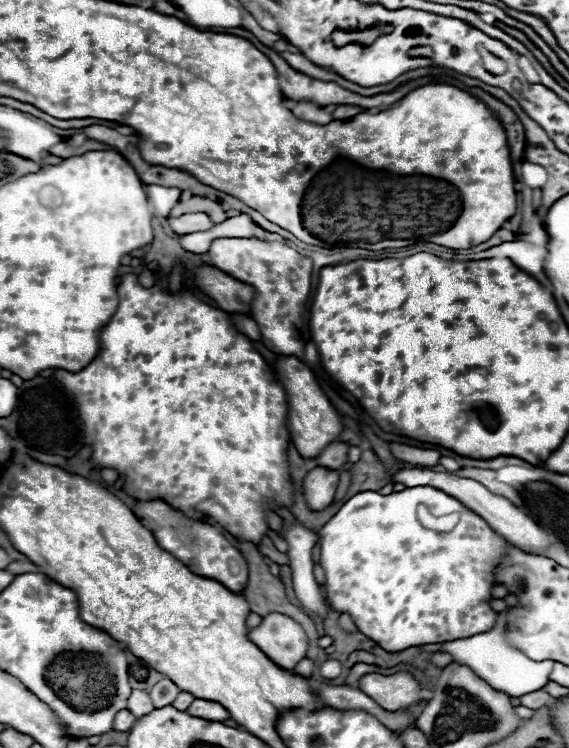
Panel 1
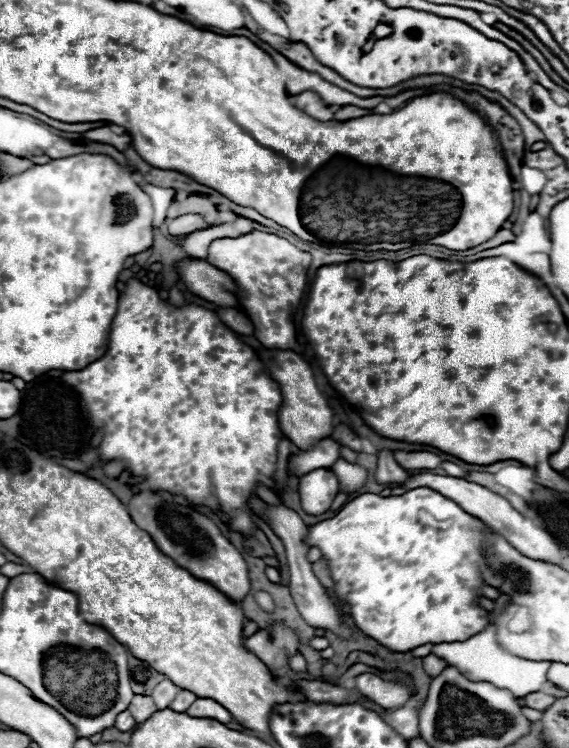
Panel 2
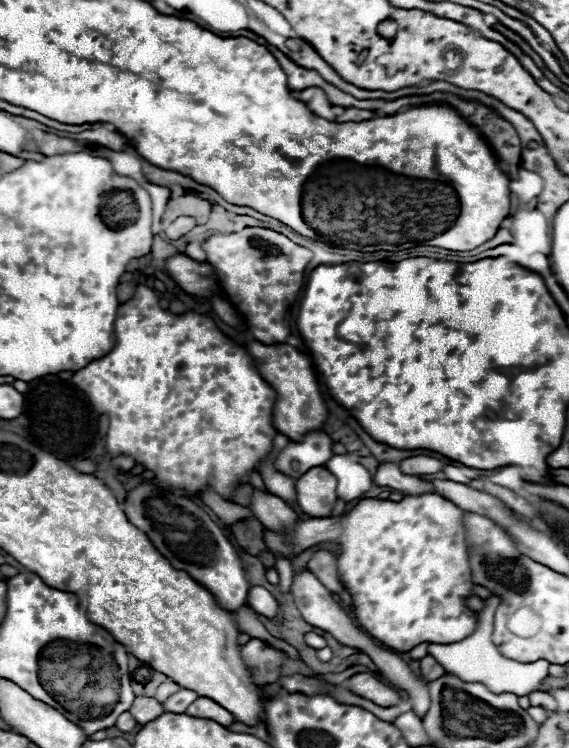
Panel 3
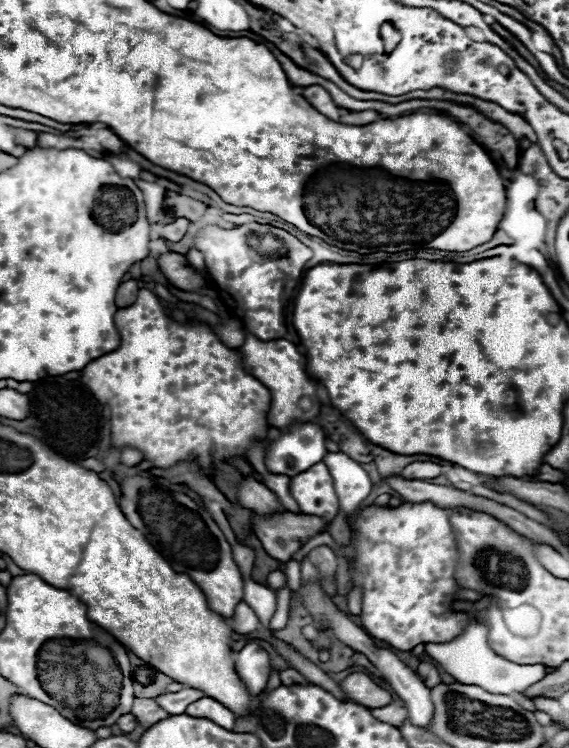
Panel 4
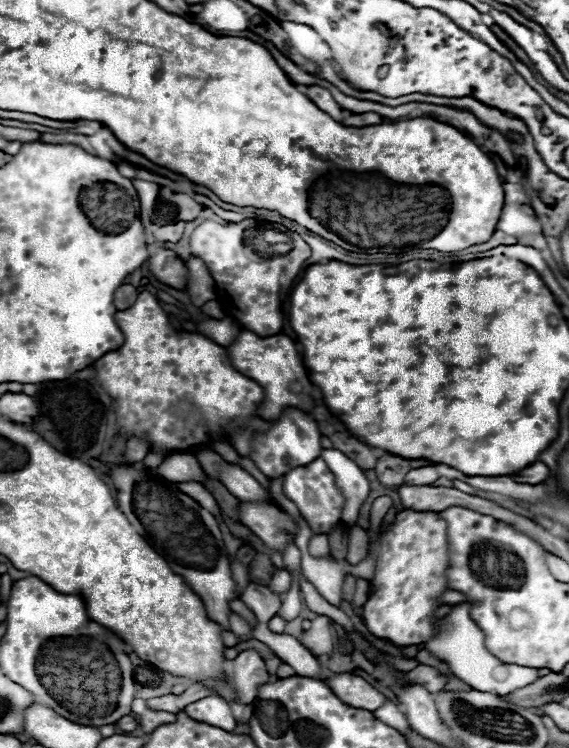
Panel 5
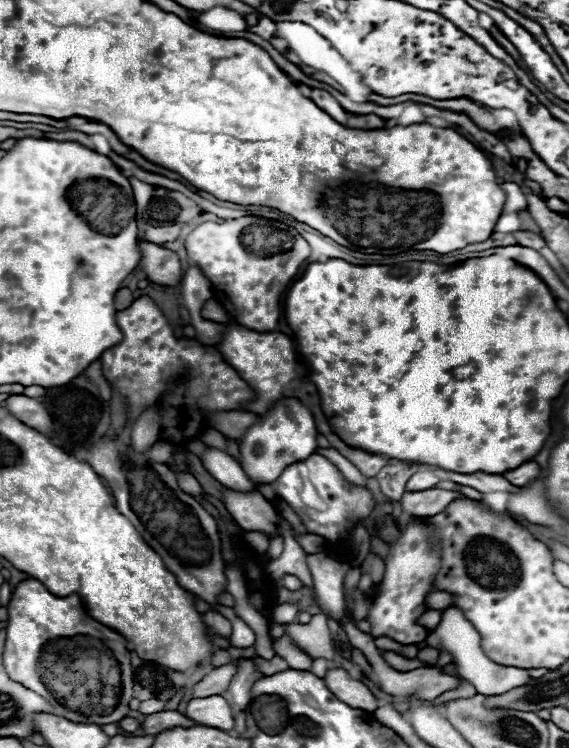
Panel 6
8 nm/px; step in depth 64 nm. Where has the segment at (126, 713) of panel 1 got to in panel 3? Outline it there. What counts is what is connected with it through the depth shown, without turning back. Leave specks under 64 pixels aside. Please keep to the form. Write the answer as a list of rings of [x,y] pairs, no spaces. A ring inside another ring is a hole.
[[[122,712],[116,720],[116,728],[122,732],[130,732],[130,730],[134,730],[134,726],[136,726],[136,720],[132,718],[130,712]]]

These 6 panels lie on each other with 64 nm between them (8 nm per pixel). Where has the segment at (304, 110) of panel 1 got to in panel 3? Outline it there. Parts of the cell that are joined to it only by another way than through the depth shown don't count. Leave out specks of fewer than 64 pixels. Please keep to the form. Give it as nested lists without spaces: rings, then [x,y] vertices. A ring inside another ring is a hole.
[[[306,88],[300,92],[292,92],[292,98],[304,102],[308,106],[308,110],[314,112],[316,116],[326,118],[326,120],[336,120],[334,106],[328,102],[326,94],[320,88]]]

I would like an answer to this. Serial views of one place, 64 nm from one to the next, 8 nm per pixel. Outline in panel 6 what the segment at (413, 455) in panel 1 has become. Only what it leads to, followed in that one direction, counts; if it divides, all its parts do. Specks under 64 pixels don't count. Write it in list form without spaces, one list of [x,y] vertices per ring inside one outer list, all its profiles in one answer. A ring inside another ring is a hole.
[[[424,470],[424,472],[416,472],[414,476],[410,476],[410,480],[406,482],[406,490],[428,490],[432,486],[436,486],[440,480],[434,474],[434,470]]]

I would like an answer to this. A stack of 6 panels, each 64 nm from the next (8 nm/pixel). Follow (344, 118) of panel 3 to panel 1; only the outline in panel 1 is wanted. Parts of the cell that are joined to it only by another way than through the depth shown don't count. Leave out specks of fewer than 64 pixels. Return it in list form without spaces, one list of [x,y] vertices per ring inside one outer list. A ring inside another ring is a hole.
[[[340,104],[340,106],[332,112],[332,118],[334,118],[334,120],[344,120],[344,118],[352,118],[352,116],[356,116],[358,112],[362,112],[362,108],[360,108],[360,106]]]

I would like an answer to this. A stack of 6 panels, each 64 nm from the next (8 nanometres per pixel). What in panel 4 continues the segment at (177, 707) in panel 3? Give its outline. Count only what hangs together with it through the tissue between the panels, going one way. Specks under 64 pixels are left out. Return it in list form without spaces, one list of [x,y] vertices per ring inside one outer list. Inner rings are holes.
[[[184,688],[176,694],[164,694],[164,696],[156,696],[156,702],[168,712],[168,714],[182,714],[186,710],[186,706],[190,702],[196,702],[198,698],[204,698],[204,694],[200,690],[194,688]]]

